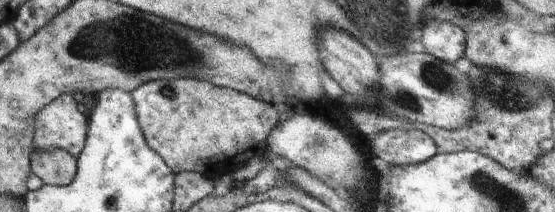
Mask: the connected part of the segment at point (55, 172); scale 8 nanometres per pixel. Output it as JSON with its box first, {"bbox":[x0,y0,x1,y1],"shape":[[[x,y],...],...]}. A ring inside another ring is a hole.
{"bbox":[31,149,77,185],"shape":[[[33,149],[31,172],[40,178],[44,185],[67,185],[77,173],[77,158],[67,150]]]}

